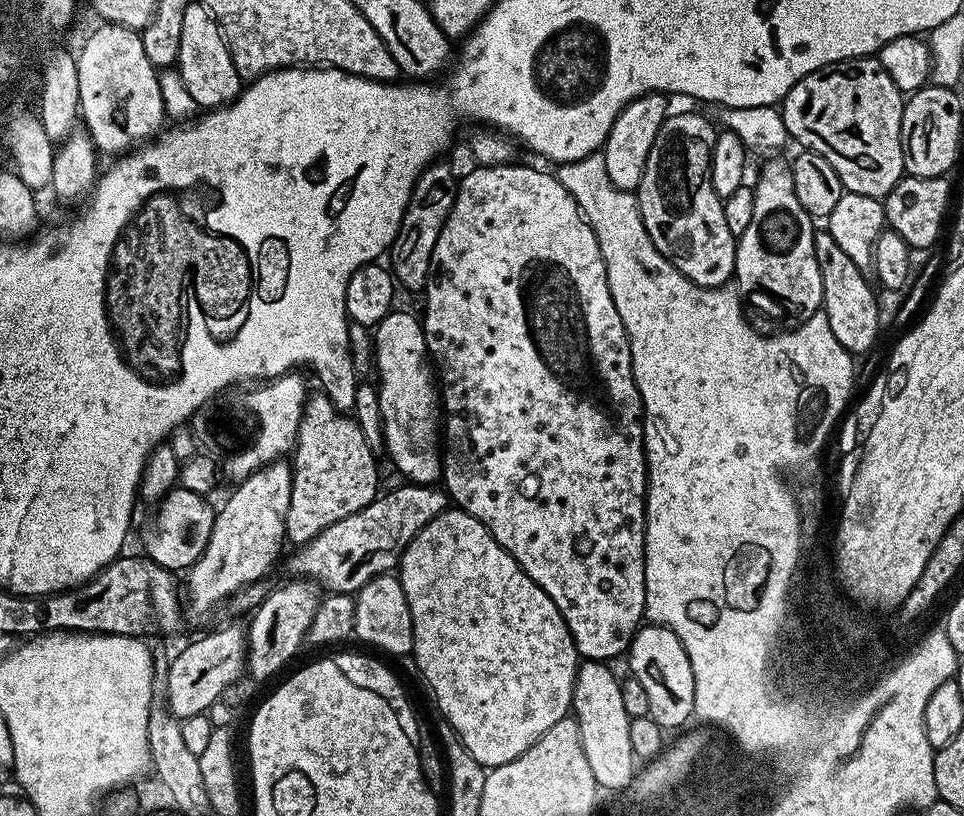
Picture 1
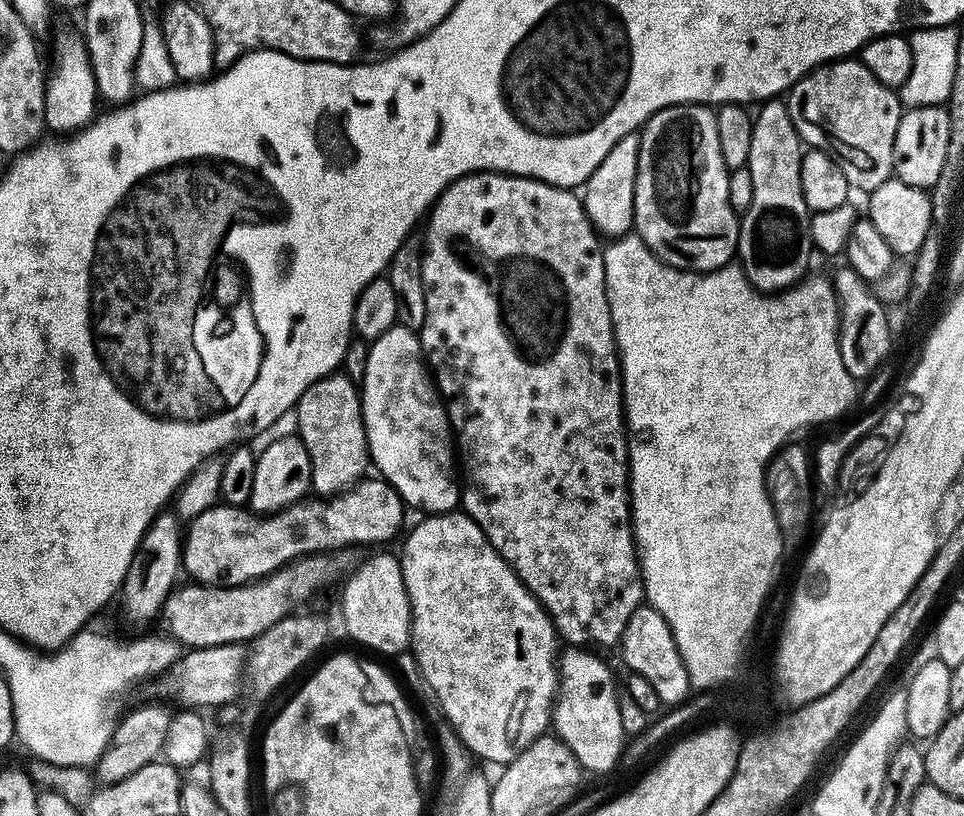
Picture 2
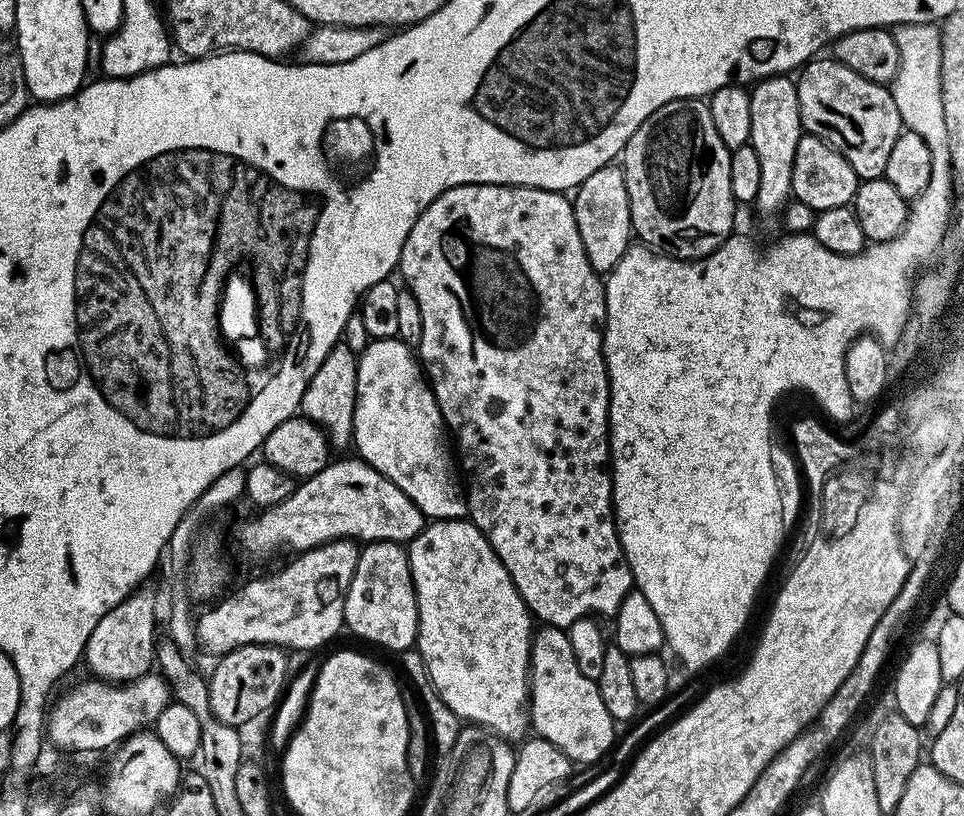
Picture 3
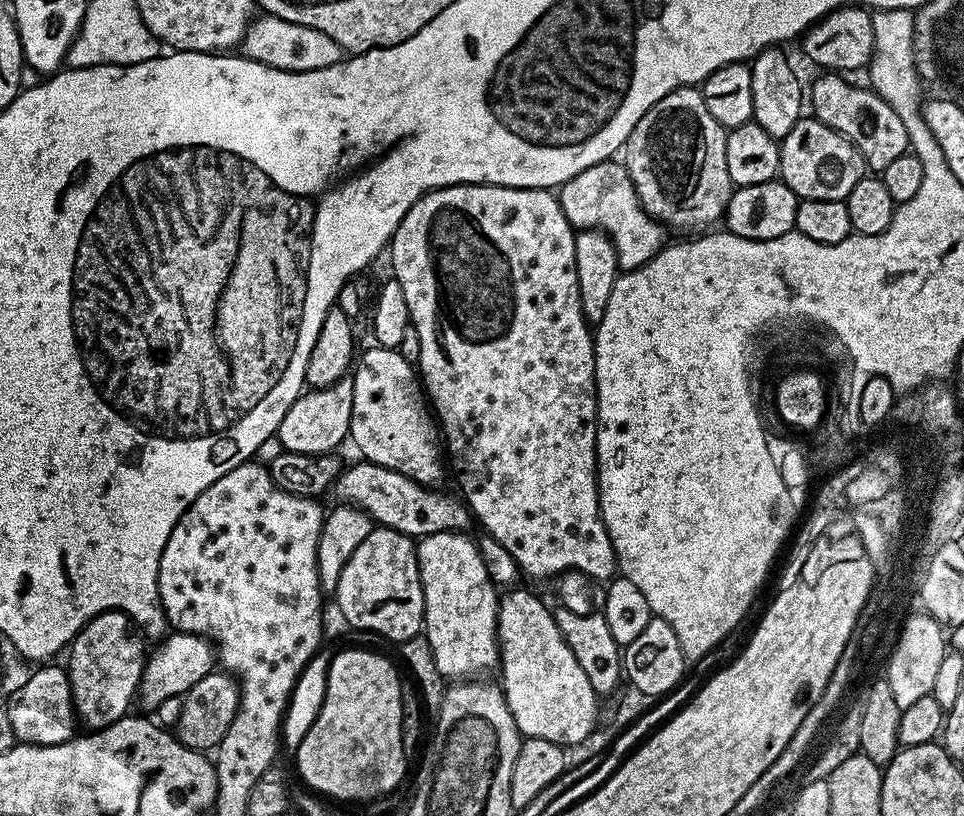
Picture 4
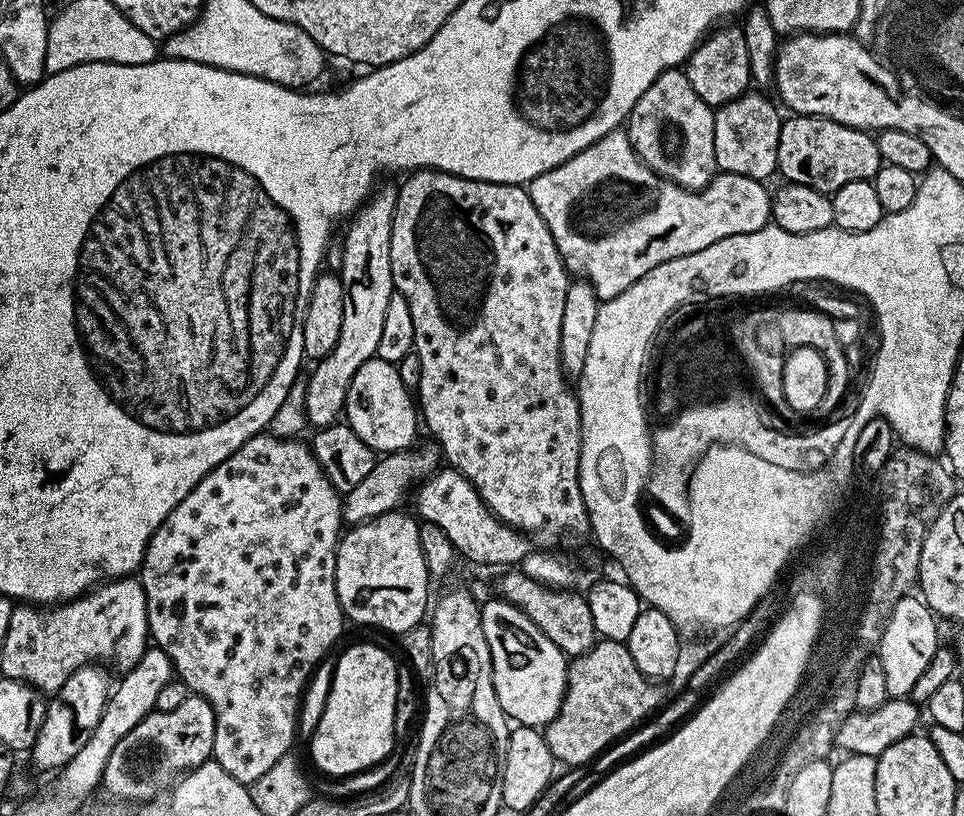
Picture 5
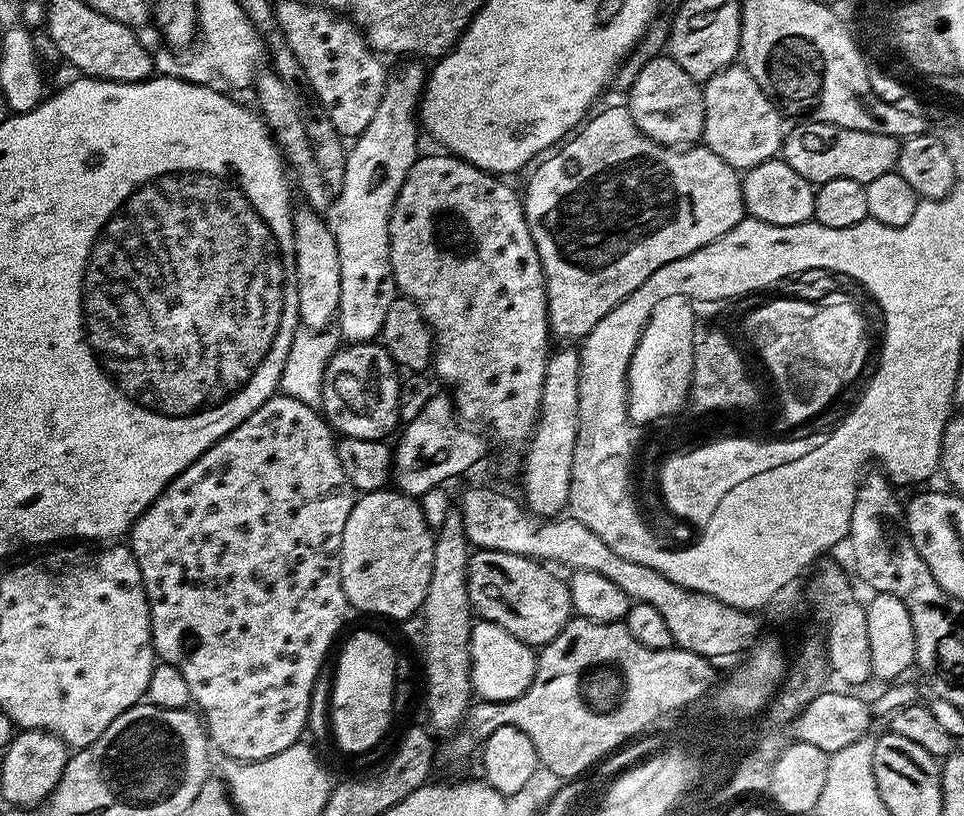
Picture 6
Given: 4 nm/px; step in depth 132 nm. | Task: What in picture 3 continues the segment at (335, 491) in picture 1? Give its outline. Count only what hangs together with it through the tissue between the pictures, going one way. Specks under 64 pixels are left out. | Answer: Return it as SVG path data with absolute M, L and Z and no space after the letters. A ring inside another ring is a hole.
M341 342L326 354L322 366L314 370L314 378L306 386L300 399L299 411L307 420L313 420L328 435L328 443L333 449L344 448L353 443L354 406L358 390L358 356Z

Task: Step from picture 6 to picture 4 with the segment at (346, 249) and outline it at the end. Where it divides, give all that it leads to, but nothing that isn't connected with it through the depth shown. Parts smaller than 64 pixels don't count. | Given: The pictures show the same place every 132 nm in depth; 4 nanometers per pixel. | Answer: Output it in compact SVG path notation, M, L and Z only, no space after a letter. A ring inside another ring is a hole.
M346 375L337 384L332 384L328 388L314 388L301 392L290 406L290 410L286 410L275 436L281 440L285 452L297 452L307 456L335 453L336 447L343 440L349 439L353 410L354 386L351 375Z

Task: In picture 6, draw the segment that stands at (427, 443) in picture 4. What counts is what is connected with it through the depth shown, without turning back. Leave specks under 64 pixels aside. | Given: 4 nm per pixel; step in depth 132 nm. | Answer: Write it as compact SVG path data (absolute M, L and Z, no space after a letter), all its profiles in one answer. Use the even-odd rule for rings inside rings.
M348 342L340 346L325 366L325 378L322 382L322 415L341 437L353 436L363 440L383 440L392 427L397 427L398 390L401 377L396 363L390 358L380 342Z

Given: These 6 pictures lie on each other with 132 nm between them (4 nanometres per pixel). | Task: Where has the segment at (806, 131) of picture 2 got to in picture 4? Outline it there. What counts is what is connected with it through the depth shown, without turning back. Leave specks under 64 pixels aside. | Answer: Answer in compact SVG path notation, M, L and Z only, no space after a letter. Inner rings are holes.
M820 74L812 88L810 84L810 108L816 111L815 119L841 132L864 155L864 163L873 173L883 173L894 158L909 151L906 126L902 126L902 118L871 87L859 88L848 80L851 79L840 74Z

